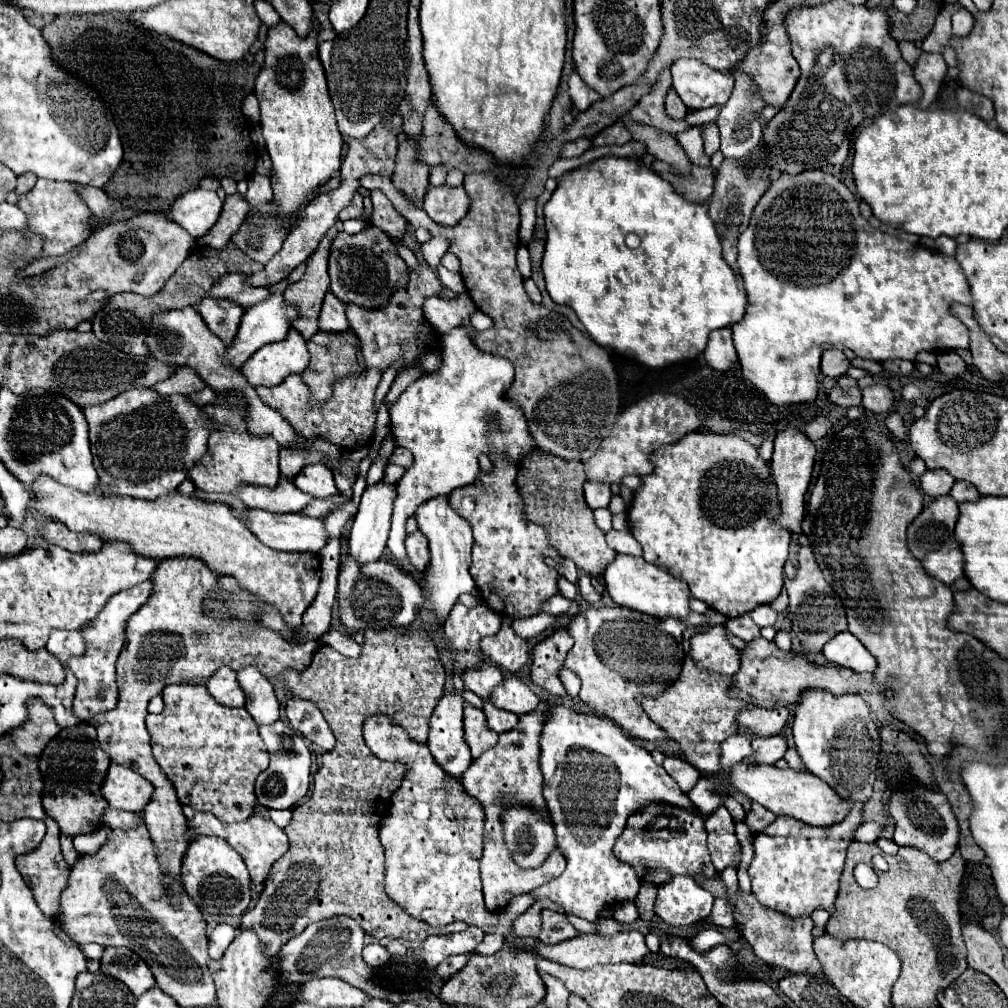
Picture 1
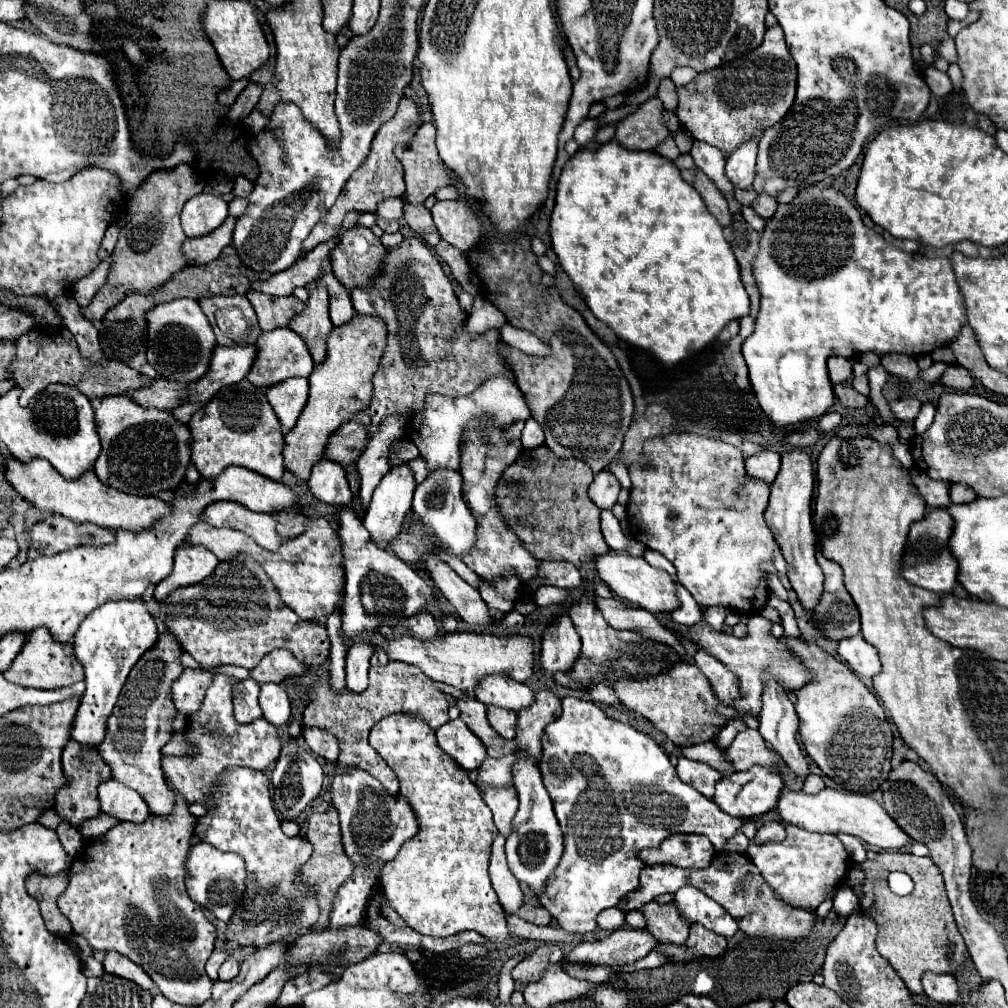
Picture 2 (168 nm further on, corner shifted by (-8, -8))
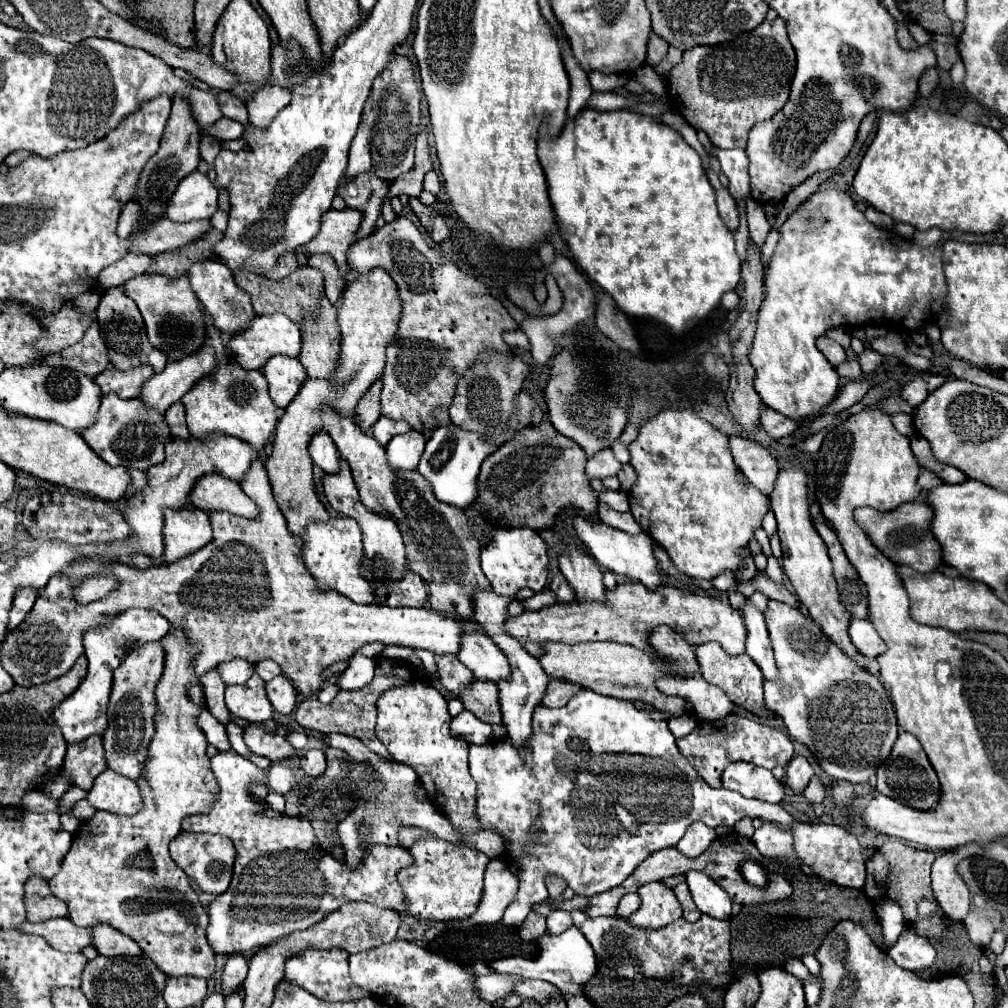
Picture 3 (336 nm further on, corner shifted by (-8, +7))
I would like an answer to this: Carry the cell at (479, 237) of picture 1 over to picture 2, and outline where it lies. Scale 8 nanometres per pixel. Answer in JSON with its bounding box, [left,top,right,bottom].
[468,236,634,474]

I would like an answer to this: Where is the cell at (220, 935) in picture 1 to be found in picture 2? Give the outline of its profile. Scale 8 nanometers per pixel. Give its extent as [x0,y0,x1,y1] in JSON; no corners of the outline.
[218,956,240,982]

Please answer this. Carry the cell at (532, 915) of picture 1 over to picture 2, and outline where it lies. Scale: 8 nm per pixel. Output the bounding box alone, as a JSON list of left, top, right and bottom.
[516,884,552,924]

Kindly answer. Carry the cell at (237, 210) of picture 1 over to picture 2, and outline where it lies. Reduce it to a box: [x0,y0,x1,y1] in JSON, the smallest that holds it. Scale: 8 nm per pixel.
[182,216,236,264]

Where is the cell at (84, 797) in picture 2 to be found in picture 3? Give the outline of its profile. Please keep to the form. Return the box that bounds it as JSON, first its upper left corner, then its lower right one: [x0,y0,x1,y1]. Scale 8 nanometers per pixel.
[62,735,108,791]

